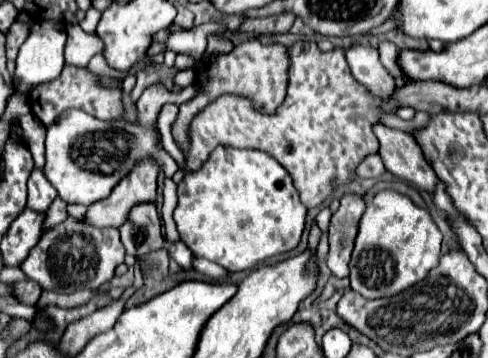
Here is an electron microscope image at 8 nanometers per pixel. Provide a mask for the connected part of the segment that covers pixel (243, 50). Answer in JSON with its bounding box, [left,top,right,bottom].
[172,40,288,150]

